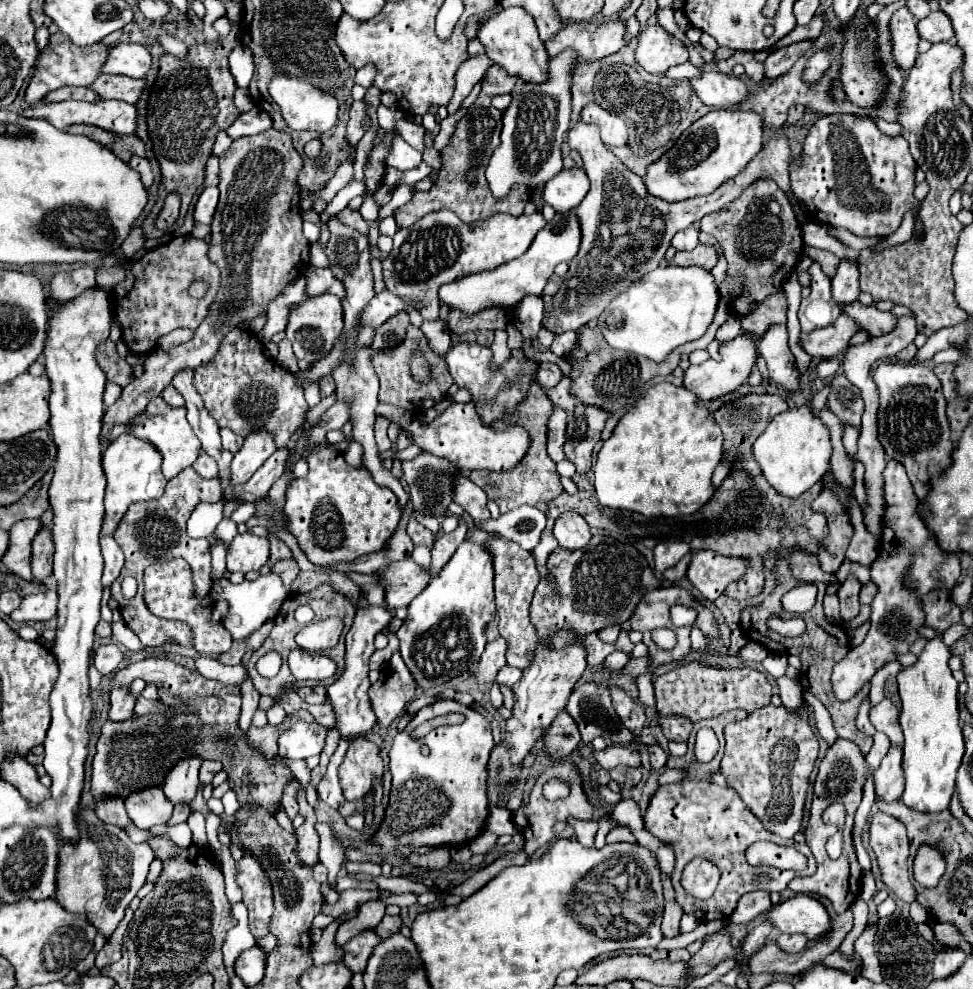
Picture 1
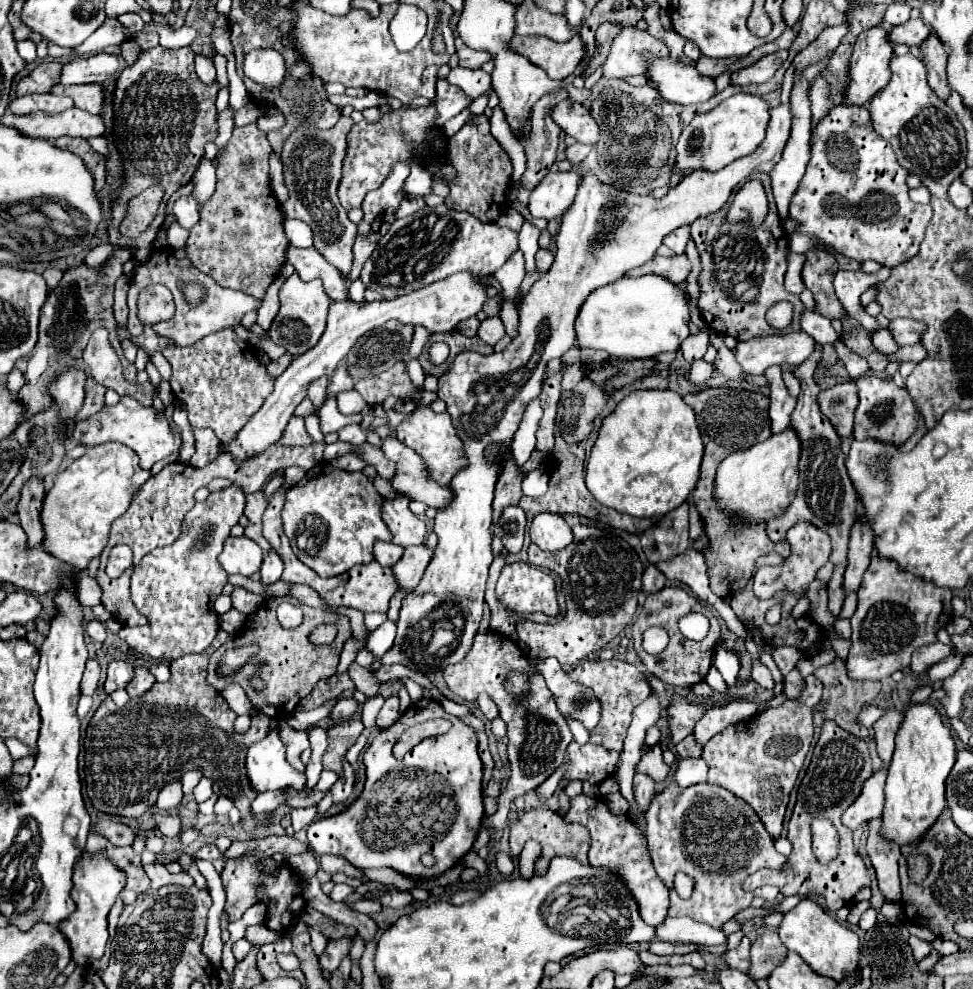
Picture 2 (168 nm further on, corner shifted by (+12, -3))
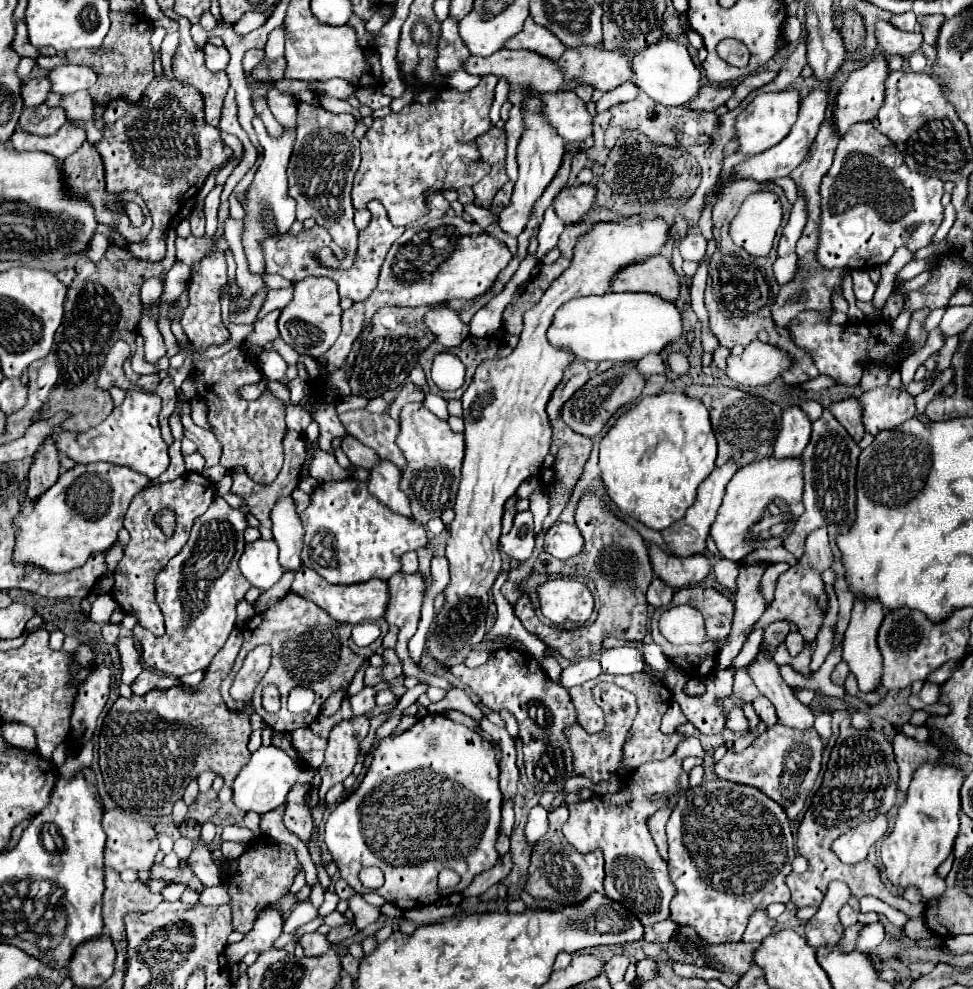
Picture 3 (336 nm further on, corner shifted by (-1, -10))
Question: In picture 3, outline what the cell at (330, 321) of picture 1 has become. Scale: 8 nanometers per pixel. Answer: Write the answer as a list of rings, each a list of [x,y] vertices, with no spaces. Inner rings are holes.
[[[304,278],[294,284],[294,298],[282,310],[278,318],[278,330],[282,340],[292,346],[298,354],[320,358],[332,348],[332,344],[340,336],[340,316],[342,308],[336,282],[328,278]]]

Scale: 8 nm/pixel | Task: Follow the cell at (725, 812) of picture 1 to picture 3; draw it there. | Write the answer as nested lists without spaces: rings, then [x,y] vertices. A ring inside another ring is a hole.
[[[720,778],[702,782],[686,796],[678,798],[666,824],[666,834],[670,878],[676,886],[676,896],[670,904],[670,920],[692,926],[704,942],[740,942],[756,910],[766,910],[772,902],[786,904],[790,900],[790,892],[784,884],[796,856],[790,822],[784,810],[760,790]]]

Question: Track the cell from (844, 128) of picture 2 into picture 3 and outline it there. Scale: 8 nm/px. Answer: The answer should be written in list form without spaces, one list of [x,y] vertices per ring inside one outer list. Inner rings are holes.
[[[858,122],[856,126],[850,126],[848,128],[848,134],[844,134],[838,142],[838,148],[836,148],[836,154],[834,154],[834,164],[832,168],[826,172],[826,176],[822,178],[822,184],[820,184],[820,196],[822,196],[822,212],[820,212],[820,246],[816,250],[816,260],[820,262],[820,266],[826,266],[826,268],[844,268],[844,270],[866,270],[866,268],[872,268],[872,266],[880,266],[880,262],[888,262],[890,256],[894,254],[896,248],[900,246],[906,246],[910,252],[916,252],[924,246],[930,244],[932,240],[932,234],[938,230],[938,226],[942,224],[942,218],[944,218],[944,208],[940,204],[940,198],[942,198],[942,182],[938,178],[932,178],[932,176],[926,176],[926,174],[918,174],[918,172],[912,172],[908,170],[908,166],[904,164],[904,158],[900,154],[900,150],[896,150],[896,146],[884,136],[880,134],[872,122]],[[910,226],[916,226],[914,232],[910,232],[908,228]]]

